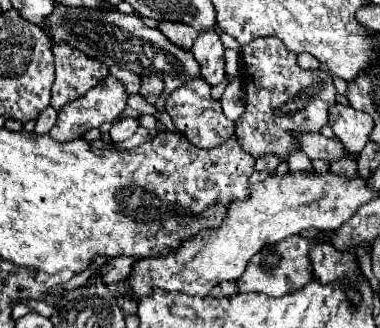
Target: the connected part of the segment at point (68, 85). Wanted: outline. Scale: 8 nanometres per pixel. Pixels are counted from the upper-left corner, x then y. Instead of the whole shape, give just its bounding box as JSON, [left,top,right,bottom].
[52,45,108,109]

